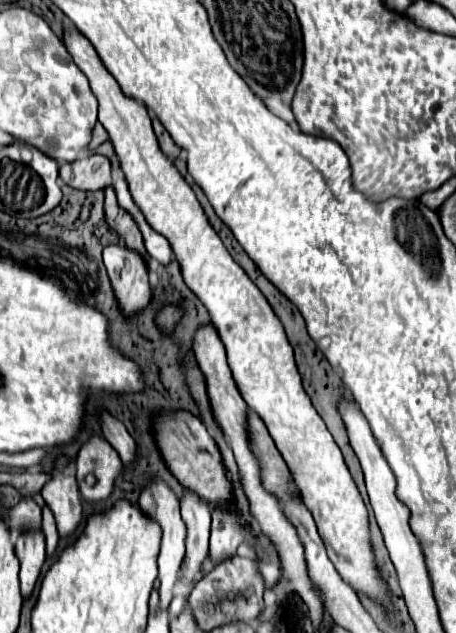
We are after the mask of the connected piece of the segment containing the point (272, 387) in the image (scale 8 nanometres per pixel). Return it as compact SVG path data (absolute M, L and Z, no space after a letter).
M67 29L65 45L75 65L87 75L89 85L99 101L99 121L107 129L121 161L133 201L143 211L147 223L157 233L167 237L181 265L187 287L207 307L211 323L227 349L227 361L233 371L233 379L249 409L259 413L277 449L287 461L303 495L305 507L311 511L317 523L331 563L345 583L349 583L359 595L369 595L369 599L373 599L389 617L393 617L393 593L389 591L375 559L367 507L345 465L341 449L333 441L323 419L313 409L311 399L307 399L307 393L301 387L301 375L293 359L293 347L287 341L279 317L271 309L269 301L261 295L257 285L231 259L219 235L209 225L193 189L181 177L173 161L161 151L147 107L121 91L115 77L107 71L107 67L103 67L89 39L73 29Z

